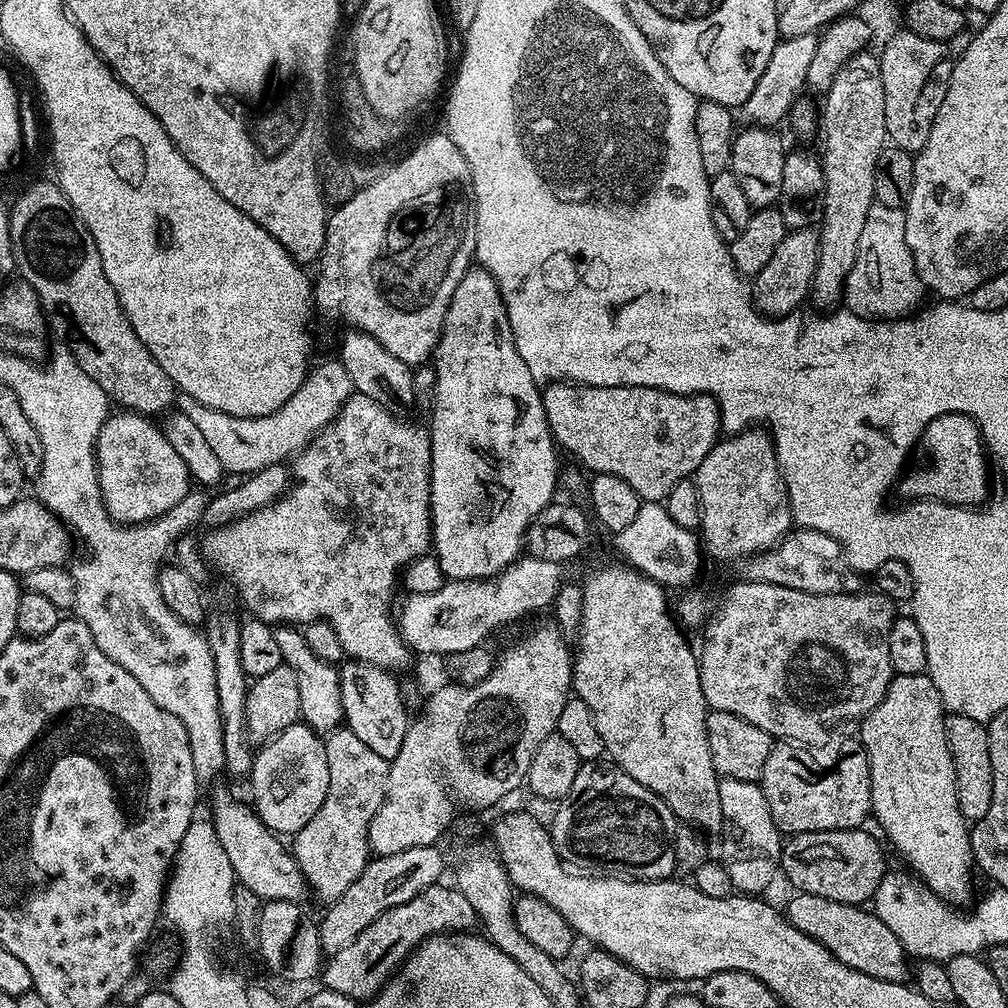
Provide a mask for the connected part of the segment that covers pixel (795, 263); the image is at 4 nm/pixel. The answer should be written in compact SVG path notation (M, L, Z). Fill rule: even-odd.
M797 228L785 231L782 242L778 242L770 262L754 277L751 285L752 298L758 312L773 318L790 316L803 300L809 299L812 291L814 270L818 266L818 246L820 233L816 228Z

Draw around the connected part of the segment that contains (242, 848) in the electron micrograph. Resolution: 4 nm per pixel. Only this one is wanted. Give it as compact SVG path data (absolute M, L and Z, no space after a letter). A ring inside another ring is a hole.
M220 792L212 804L213 816L210 816L215 825L218 839L230 858L236 879L242 886L250 886L254 894L258 894L261 901L294 900L303 901L306 885L304 875L293 858L291 851L286 847L277 833L268 829L267 824L260 821L260 816L251 803L243 804L235 800L228 792Z

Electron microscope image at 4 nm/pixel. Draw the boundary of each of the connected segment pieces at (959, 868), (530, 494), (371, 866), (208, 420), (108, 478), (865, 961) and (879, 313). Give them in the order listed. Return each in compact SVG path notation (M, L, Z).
M925 673L918 674L902 674L893 675L891 682L888 684L886 694L882 698L882 702L878 702L878 706L874 706L874 710L870 710L870 714L863 720L858 729L858 739L864 748L868 751L868 765L870 766L870 778L872 779L872 811L871 815L876 816L876 820L880 823L882 831L888 835L888 840L904 855L904 860L909 864L907 867L918 877L920 883L926 885L932 893L945 904L953 906L964 906L968 899L971 901L972 896L972 872L974 873L974 861L972 858L972 837L970 835L969 825L966 823L962 810L958 810L958 794L956 793L956 775L954 774L954 762L950 754L950 746L946 738L946 726L944 725L944 717L946 709L942 698L938 694L938 686L934 686L934 682Z
M473 266L462 278L462 282L458 282L458 290L454 290L454 298L450 298L450 306L448 313L444 319L444 325L440 331L440 340L436 344L434 353L434 361L436 360L436 393L432 396L432 428L430 427L430 439L432 441L432 477L430 478L430 506L432 507L432 546L431 551L440 562L440 568L444 571L448 580L487 580L497 576L503 568L509 568L515 560L519 560L522 555L522 549L526 544L526 533L532 519L540 513L548 504L553 503L556 492L556 480L558 484L558 472L556 476L556 452L558 453L558 445L552 439L552 431L548 425L546 418L546 410L544 409L544 397L542 395L541 385L530 374L530 370L526 370L526 362L522 362L522 354L518 354L518 350L514 346L514 338L510 330L510 318L506 314L506 306L502 302L502 294L496 285L496 279L492 277L487 268Z
M427 844L369 859L362 874L358 874L358 878L354 878L354 883L346 889L346 894L331 901L327 905L328 913L319 917L321 953L325 957L338 954L338 950L342 950L342 946L350 946L350 942L354 942L354 938L358 938L358 934L374 922L374 918L386 914L386 910L394 906L402 906L402 902L410 902L410 898L437 883L444 872L444 856L438 849Z
M332 358L322 361L317 368L316 365L309 367L302 386L298 386L298 390L290 394L290 402L274 410L274 414L258 418L228 416L222 410L202 406L202 402L190 398L190 394L185 392L179 393L178 411L194 421L207 444L214 449L218 462L222 462L225 473L237 472L237 477L243 478L271 464L291 461L296 453L308 447L308 443L335 420L353 394L352 379L350 374L346 374L346 366L342 366L339 358Z
M127 410L117 413L109 415L96 439L96 469L100 471L102 498L117 525L147 524L174 510L188 496L188 467L149 417Z
M797 893L793 897L788 908L786 907L788 920L796 929L802 930L808 937L822 942L840 962L845 962L846 966L850 966L851 969L868 974L872 978L878 978L880 981L903 983L909 977L910 964L908 968L908 963L910 960L907 952L898 938L895 937L894 932L876 916L875 911L866 909L861 905L834 902L833 899L822 898L820 895Z
M873 204L870 214L866 214L866 223L862 226L862 234L858 238L858 254L854 258L854 266L848 275L848 283L844 285L843 303L847 311L867 320L899 320L915 313L921 307L920 299L926 296L924 283L916 273L914 258L910 254L910 246L906 246L906 214L903 208Z

